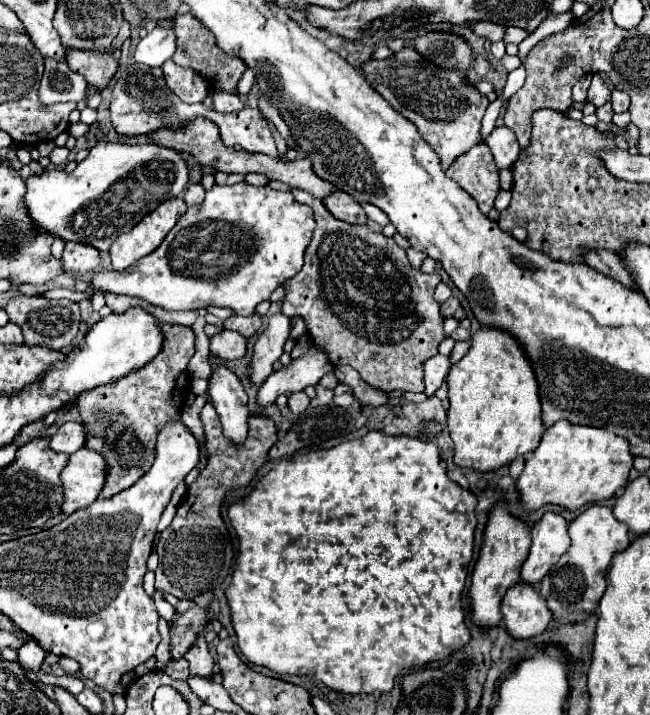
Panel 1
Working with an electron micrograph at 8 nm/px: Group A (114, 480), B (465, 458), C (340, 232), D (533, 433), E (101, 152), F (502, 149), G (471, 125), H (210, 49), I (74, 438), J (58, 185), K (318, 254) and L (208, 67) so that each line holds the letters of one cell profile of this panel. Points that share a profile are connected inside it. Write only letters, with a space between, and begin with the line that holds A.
A
B D
C K
E J
F
G
H L
I

